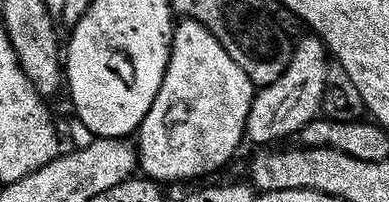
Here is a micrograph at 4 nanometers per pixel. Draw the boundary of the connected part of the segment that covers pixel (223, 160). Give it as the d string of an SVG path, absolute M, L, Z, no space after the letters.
M194 19L176 24L173 52L159 97L135 136L139 171L154 183L189 183L221 171L246 142L245 126L251 113L253 82L235 65L231 53Z

